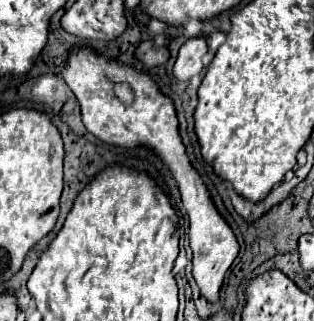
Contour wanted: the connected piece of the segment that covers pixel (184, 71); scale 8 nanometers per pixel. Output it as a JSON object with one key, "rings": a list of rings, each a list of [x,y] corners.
{"rings":[[[191,37],[183,43],[183,47],[179,49],[175,67],[173,67],[173,75],[179,81],[187,81],[193,75],[199,75],[203,71],[203,57],[207,53],[207,41],[205,37]]]}

